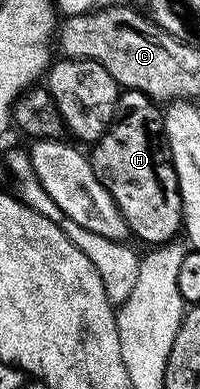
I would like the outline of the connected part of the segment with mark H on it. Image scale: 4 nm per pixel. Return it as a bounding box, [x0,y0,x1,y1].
[88,90,182,245]

